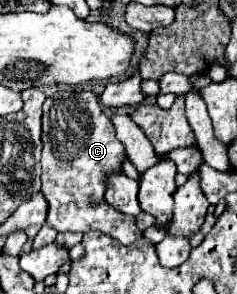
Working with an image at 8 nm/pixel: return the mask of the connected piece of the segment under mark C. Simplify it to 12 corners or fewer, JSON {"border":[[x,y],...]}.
{"border":[[92,91],[42,113],[46,223],[142,237],[104,201],[124,145]]}

